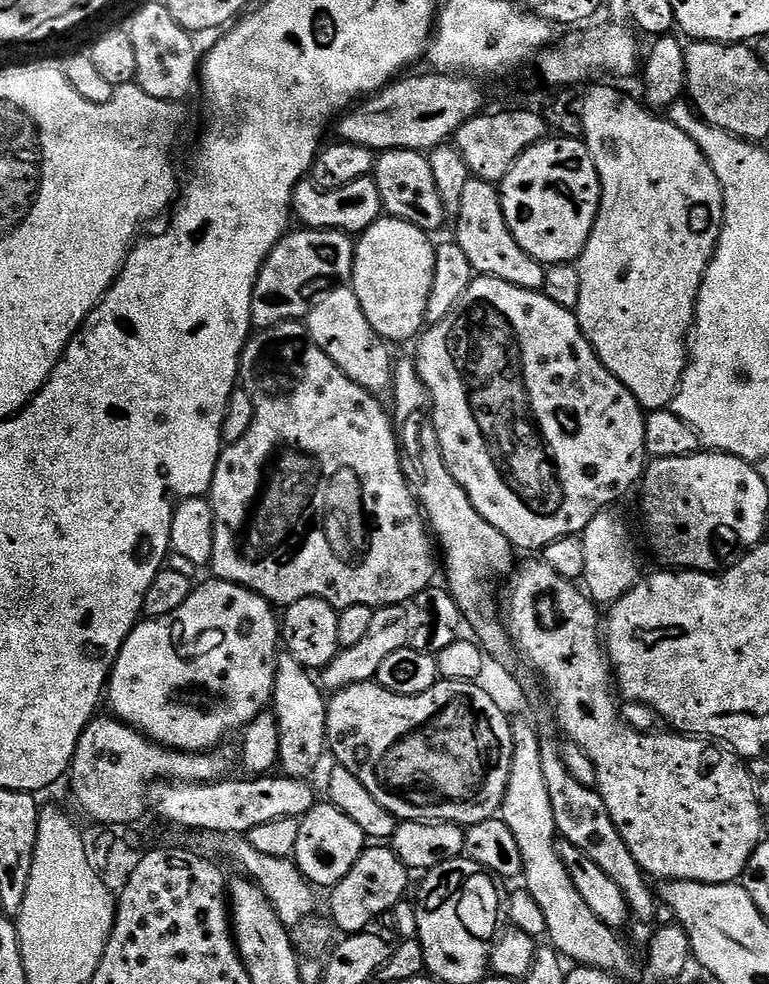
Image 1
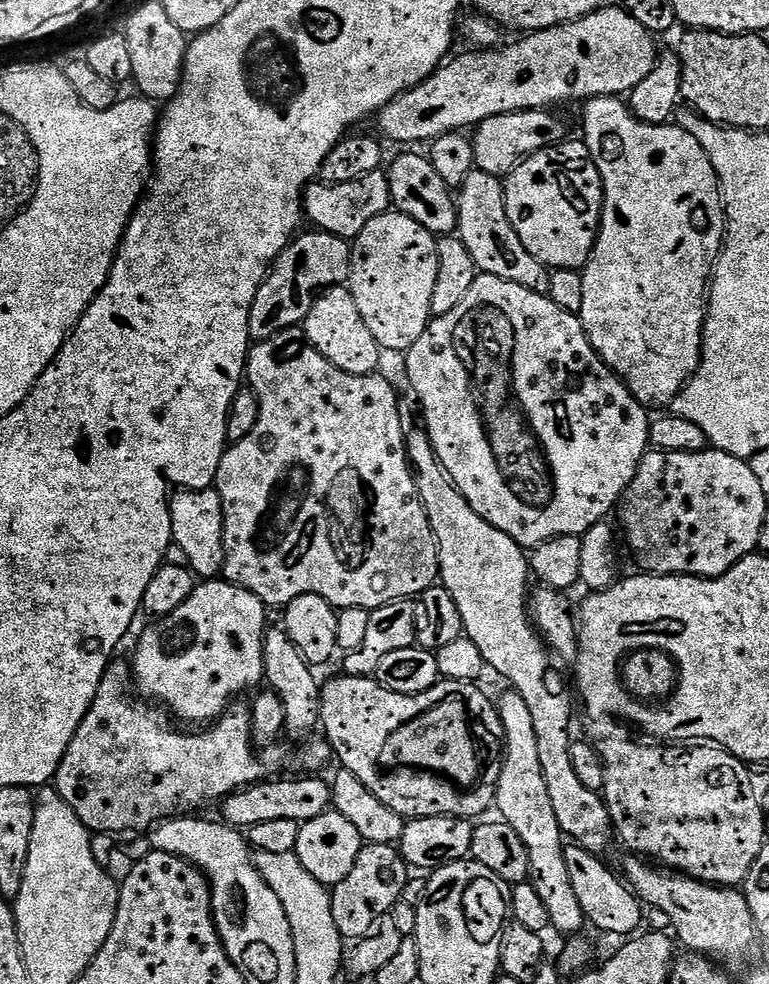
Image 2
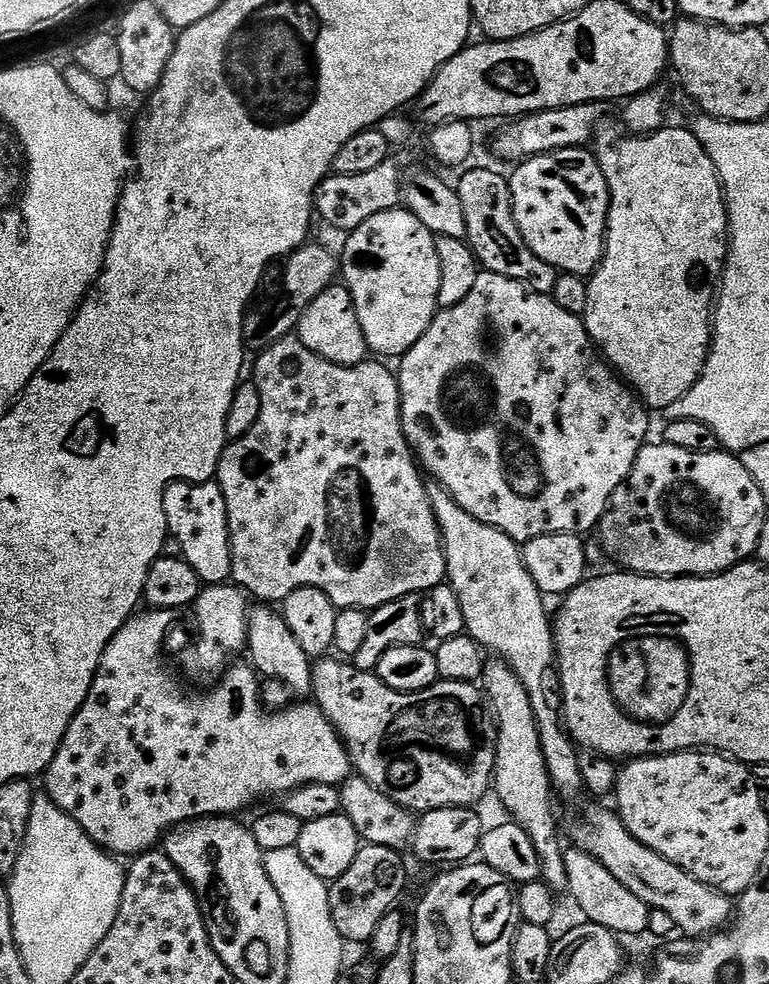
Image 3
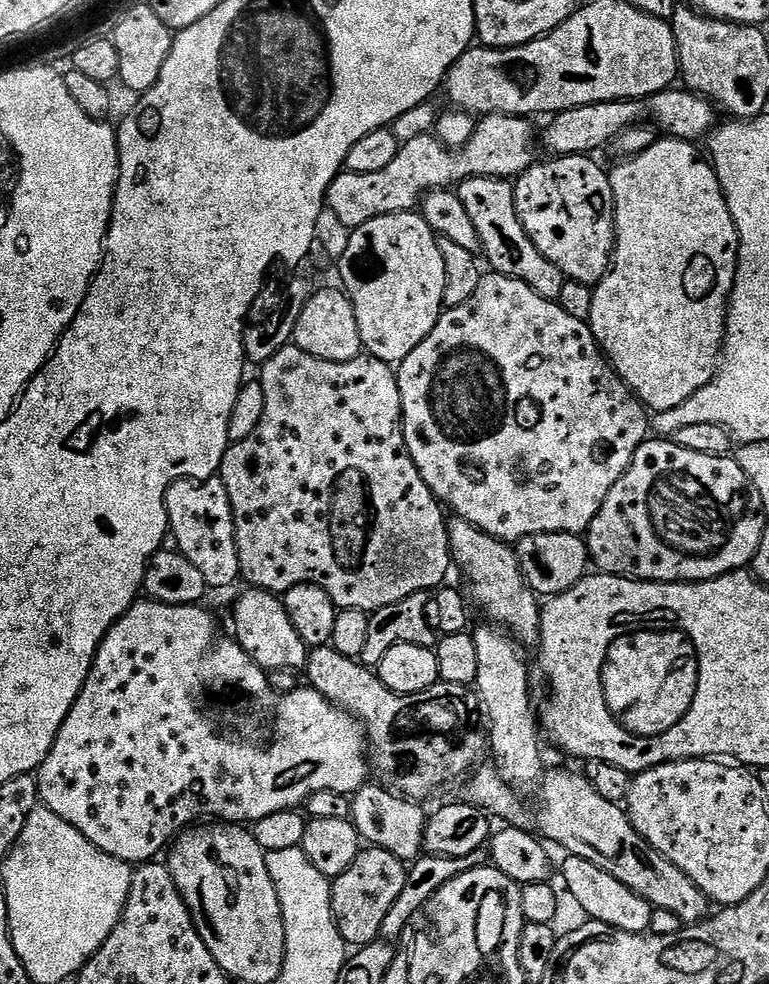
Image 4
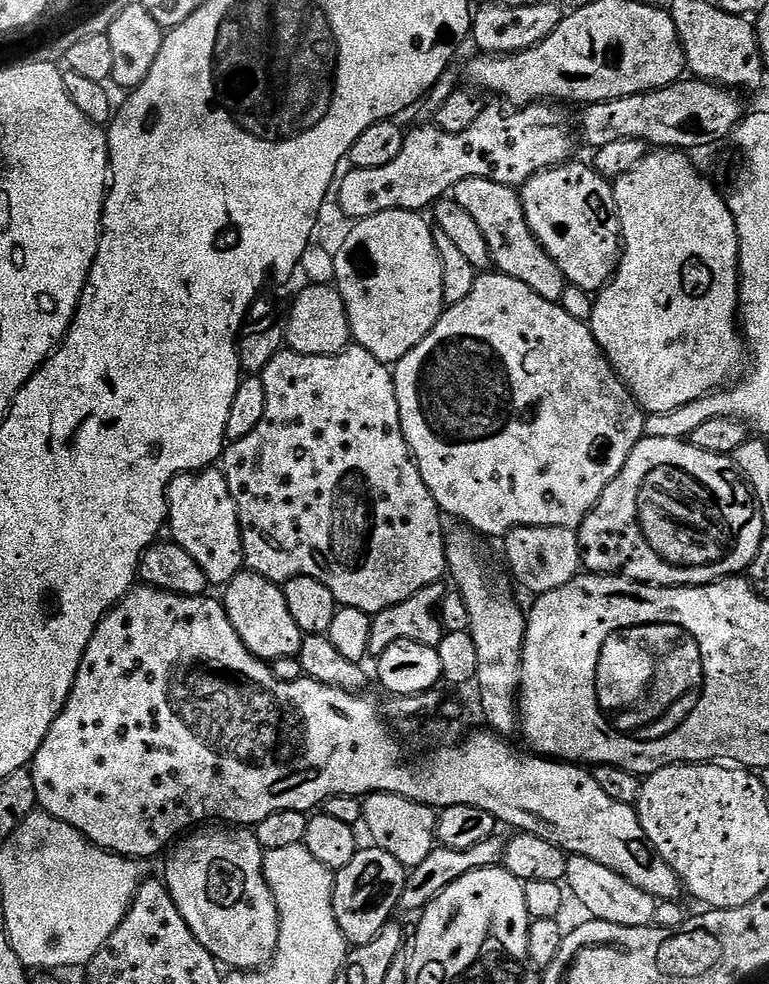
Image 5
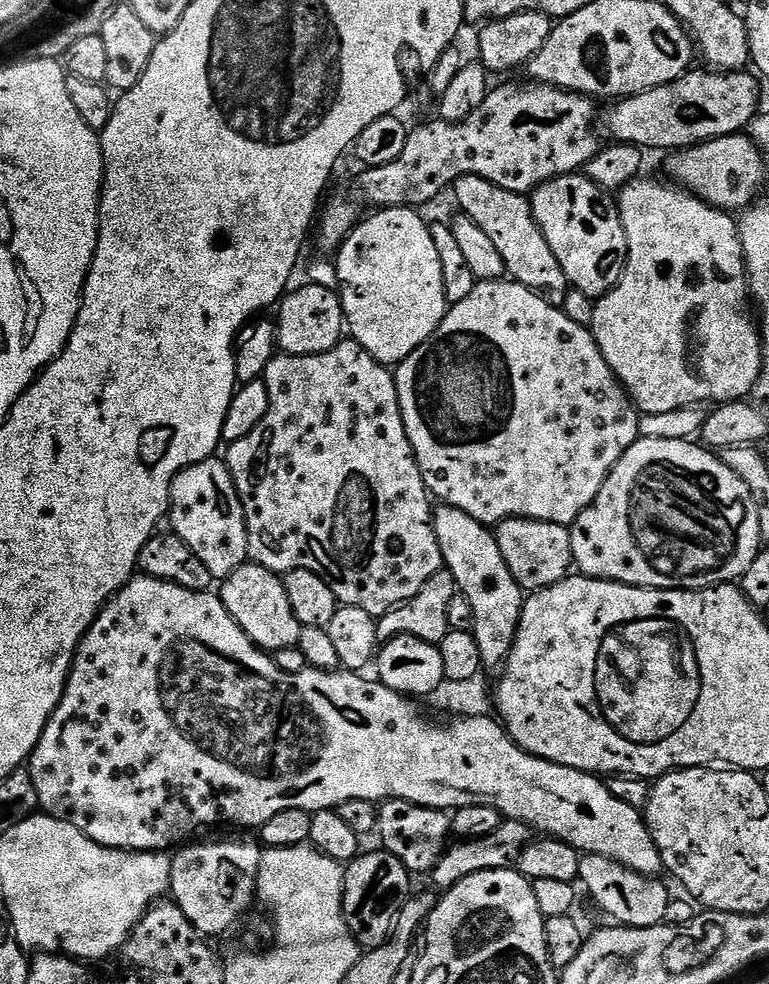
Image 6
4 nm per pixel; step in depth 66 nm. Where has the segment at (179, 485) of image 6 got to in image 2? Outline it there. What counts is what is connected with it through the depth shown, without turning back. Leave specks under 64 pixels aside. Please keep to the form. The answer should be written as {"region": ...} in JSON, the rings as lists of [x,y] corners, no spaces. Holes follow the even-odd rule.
{"region":[[[215,487],[189,488],[180,490],[171,497],[170,518],[172,519],[173,545],[185,556],[187,567],[200,578],[216,578],[224,570],[224,519],[222,498]]]}

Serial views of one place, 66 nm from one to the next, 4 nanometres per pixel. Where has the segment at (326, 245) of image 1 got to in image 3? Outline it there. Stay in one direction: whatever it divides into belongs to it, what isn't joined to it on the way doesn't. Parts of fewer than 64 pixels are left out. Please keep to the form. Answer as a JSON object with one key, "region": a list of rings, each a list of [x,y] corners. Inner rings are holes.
{"region":[[[305,242],[301,248],[297,248],[291,256],[287,257],[284,268],[284,281],[280,284],[280,293],[277,294],[276,300],[269,302],[265,308],[249,311],[244,318],[244,347],[249,353],[259,354],[265,352],[270,346],[274,346],[274,342],[285,340],[286,337],[293,335],[300,327],[300,319],[306,310],[306,306],[310,306],[310,302],[314,302],[314,298],[318,298],[318,294],[322,294],[327,288],[333,287],[334,281],[338,276],[338,260],[328,248],[323,248],[320,244],[312,244],[313,242]]]}

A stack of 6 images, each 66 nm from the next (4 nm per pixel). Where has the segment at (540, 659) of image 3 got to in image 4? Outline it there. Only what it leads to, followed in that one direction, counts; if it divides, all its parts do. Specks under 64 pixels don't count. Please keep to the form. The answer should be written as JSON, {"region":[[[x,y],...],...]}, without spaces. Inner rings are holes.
{"region":[[[452,518],[447,523],[452,559],[458,572],[460,568],[460,576],[464,579],[462,591],[467,603],[475,611],[477,608],[488,619],[485,621],[489,625],[507,632],[521,645],[535,645],[540,638],[542,604],[524,580],[515,551],[505,541],[496,540],[470,522]]]}

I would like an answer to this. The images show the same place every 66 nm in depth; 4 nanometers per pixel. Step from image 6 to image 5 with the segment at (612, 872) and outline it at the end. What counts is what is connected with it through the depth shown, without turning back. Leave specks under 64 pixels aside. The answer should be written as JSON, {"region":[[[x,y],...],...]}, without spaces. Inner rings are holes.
{"region":[[[568,856],[566,888],[571,895],[572,892],[576,895],[577,902],[588,911],[587,915],[591,919],[635,928],[647,928],[652,924],[654,910],[658,903],[656,897],[646,894],[646,890],[638,890],[634,882],[626,882],[622,874],[614,874],[614,870],[606,870],[606,866],[590,858]]]}

